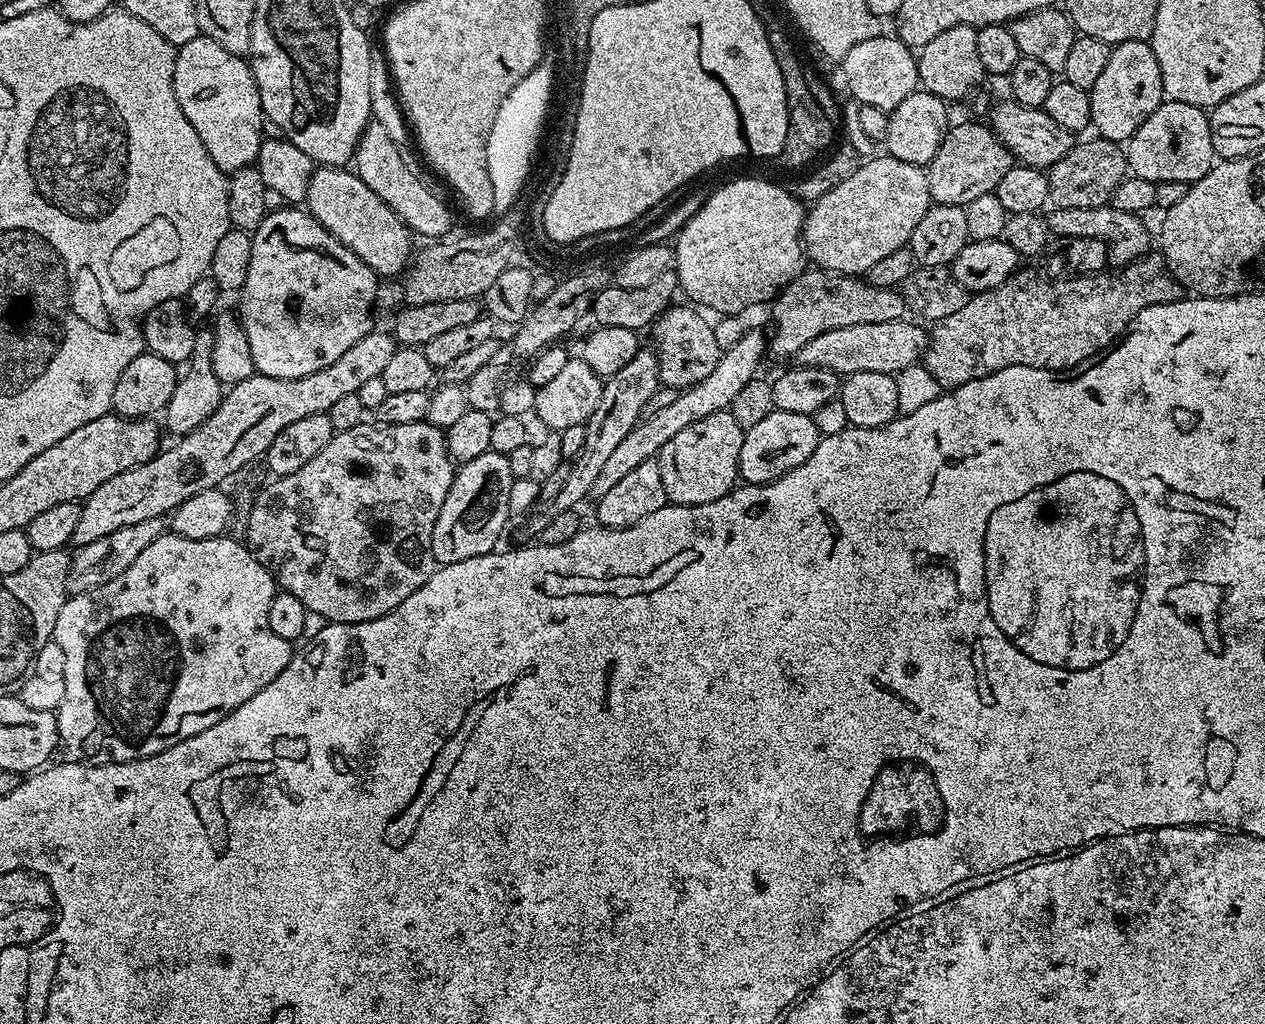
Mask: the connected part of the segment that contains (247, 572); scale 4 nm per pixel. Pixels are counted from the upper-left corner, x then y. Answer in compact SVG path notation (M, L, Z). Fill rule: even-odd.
M165 534L150 543L146 550L116 578L108 584L98 585L86 593L69 595L62 610L58 610L58 622L52 635L65 655L65 698L54 712L56 725L60 731L60 743L73 761L90 764L121 764L131 760L141 760L158 754L202 730L210 730L226 714L230 714L242 702L254 698L258 690L270 686L282 670L292 661L293 645L286 638L278 638L270 630L270 602L276 597L278 585L271 574L255 558L247 543L231 540L231 535L215 536L205 540L191 540L175 534Z

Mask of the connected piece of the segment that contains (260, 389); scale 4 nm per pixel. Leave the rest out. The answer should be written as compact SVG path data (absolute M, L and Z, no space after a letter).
M373 330L358 338L342 358L330 362L330 366L322 366L322 370L314 370L314 374L306 374L302 378L270 378L269 376L254 375L246 378L246 382L238 382L231 385L221 395L218 410L210 414L202 426L198 426L193 432L179 437L175 442L157 452L150 462L142 462L142 466L134 466L130 470L122 470L122 474L114 474L107 482L102 482L94 494L80 504L78 524L74 526L74 532L70 541L73 549L86 546L87 543L95 542L106 534L122 527L133 526L134 523L143 522L146 518L158 518L168 516L186 498L194 498L194 494L205 492L211 488L220 488L223 480L228 480L239 468L247 466L251 460L256 460L267 453L270 442L290 426L290 422L298 422L298 418L306 418L310 414L328 412L334 402L342 399L342 394L354 394L370 378L378 378L382 370L386 370L390 363L390 357L396 353L397 343L387 331Z

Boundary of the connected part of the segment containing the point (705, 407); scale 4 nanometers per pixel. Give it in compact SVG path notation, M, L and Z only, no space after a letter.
M747 329L742 338L734 342L734 346L721 351L717 366L706 378L691 388L677 391L672 405L658 410L658 414L644 416L640 423L634 426L634 430L630 430L630 434L622 438L622 443L612 451L611 457L602 466L602 471L592 487L592 496L596 498L604 496L626 477L630 470L637 469L642 462L659 457L662 446L666 446L666 442L670 442L674 434L686 430L690 422L699 422L710 414L731 409L738 390L742 390L746 382L757 379L759 372L756 371L760 368L760 359L763 358L764 352L766 356L767 344L765 333L763 336L758 330Z

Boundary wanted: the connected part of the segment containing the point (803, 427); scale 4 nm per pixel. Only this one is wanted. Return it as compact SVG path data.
M775 410L766 414L758 426L750 426L745 431L739 479L745 484L768 484L778 479L782 474L802 466L802 462L814 454L820 438L820 432L814 426L811 416Z

